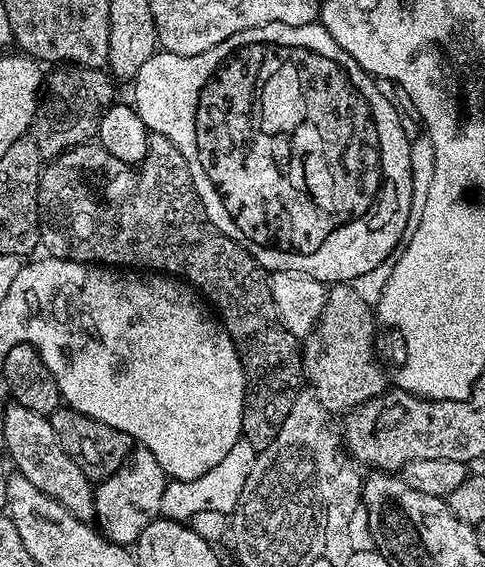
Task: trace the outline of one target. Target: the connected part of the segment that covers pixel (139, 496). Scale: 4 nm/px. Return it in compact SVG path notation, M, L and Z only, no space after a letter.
M144 448L134 449L125 463L106 478L93 492L93 518L104 537L117 546L132 547L138 536L158 517L163 504L167 475L159 468L159 460Z

